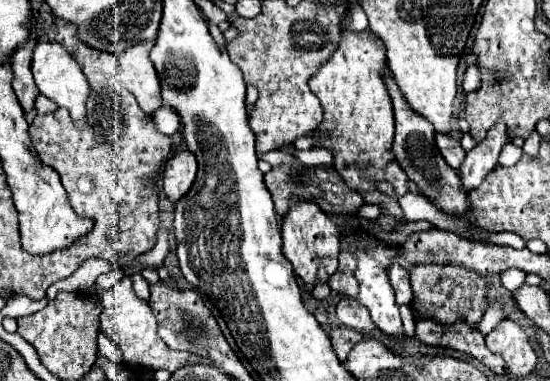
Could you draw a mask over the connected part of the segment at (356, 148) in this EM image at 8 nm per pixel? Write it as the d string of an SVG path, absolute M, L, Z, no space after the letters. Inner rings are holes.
M343 31L341 45L333 53L331 61L327 61L309 79L309 89L319 97L323 113L325 113L313 137L317 137L319 133L321 135L325 133L337 141L337 145L329 145L329 139L327 139L327 141L321 141L319 147L329 149L333 153L335 169L343 177L349 189L361 193L365 203L379 205L385 215L403 219L403 211L395 197L403 197L405 193L409 193L409 183L407 183L409 179L405 171L399 167L391 151L395 119L391 109L391 97L383 81L385 71L387 71L385 47L377 41L377 37L373 37L373 33ZM381 181L391 183L395 197L385 195L377 189L377 183Z

